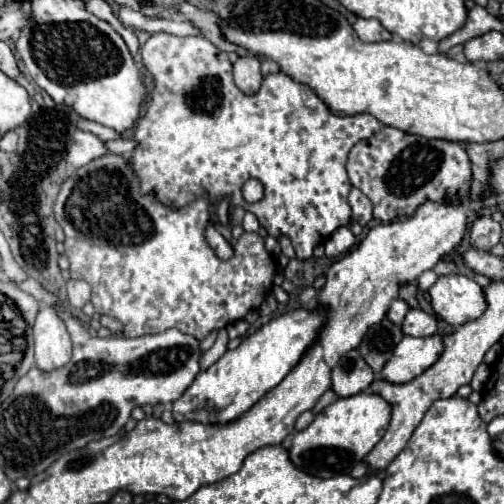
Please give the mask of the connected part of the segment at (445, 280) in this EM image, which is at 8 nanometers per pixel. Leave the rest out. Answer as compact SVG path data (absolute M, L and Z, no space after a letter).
M461 274L441 276L429 288L429 294L433 310L455 328L469 320L477 320L487 310L483 288Z

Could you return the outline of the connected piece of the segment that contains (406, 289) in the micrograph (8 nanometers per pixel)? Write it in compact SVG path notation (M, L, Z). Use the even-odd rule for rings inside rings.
M401 286L401 290L399 290L399 298L401 298L403 302L407 302L411 308L419 308L417 288L415 288L415 286Z

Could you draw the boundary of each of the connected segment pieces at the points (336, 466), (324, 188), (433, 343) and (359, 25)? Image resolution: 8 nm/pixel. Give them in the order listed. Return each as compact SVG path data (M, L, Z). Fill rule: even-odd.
M361 392L349 398L339 398L329 404L315 420L301 432L297 432L289 446L291 462L317 478L333 478L339 474L349 474L351 468L361 462L373 446L381 440L389 426L391 406L373 392Z
M153 34L141 46L141 58L143 66L153 76L155 88L143 118L137 120L133 130L137 146L127 162L133 166L133 174L137 174L143 194L153 194L159 202L175 210L205 194L209 202L221 202L229 196L235 200L235 206L255 212L259 224L267 228L267 234L273 234L277 240L287 236L299 260L311 258L317 244L323 244L339 226L351 222L351 206L347 202L351 182L345 170L347 154L359 140L371 138L381 130L381 122L375 116L333 114L309 86L293 82L283 72L265 76L261 90L247 96L233 82L233 65L227 54L217 50L203 36L181 38L173 34ZM249 178L261 180L265 188L265 198L261 202L247 204L243 200L241 186Z
M439 332L425 338L405 336L393 350L393 356L385 364L381 378L393 384L411 382L413 378L423 374L423 370L435 364L441 352L443 352L443 340Z
M357 18L357 22L353 24L357 36L363 40L363 42L381 42L381 40L391 40L393 34L389 30L385 30L381 26L379 20L371 18L371 20L365 20L365 18Z

